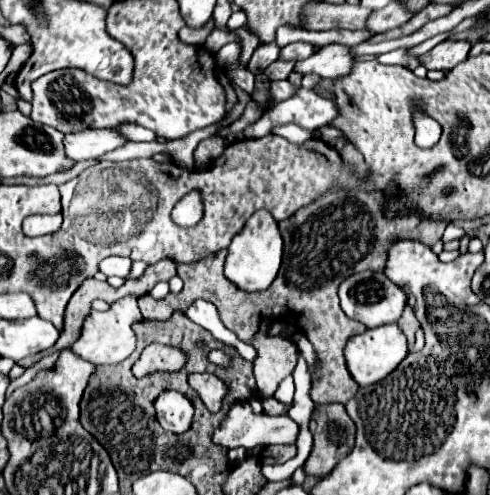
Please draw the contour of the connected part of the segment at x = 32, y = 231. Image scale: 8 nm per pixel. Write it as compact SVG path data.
M34 214L34 216L28 216L24 220L24 234L26 236L44 236L44 234L52 234L60 228L62 224L62 214L54 214L54 216L48 216L48 214Z

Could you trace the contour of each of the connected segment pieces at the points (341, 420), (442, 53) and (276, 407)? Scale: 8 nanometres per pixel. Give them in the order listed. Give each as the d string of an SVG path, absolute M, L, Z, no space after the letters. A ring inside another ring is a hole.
M338 402L316 404L312 410L312 416L310 416L310 432L314 436L314 450L312 450L310 458L306 460L304 468L306 468L306 474L322 478L322 476L330 474L330 470L342 458L346 458L350 454L350 450L354 448L354 422L346 414L344 404L338 404Z
M444 40L434 46L430 52L420 56L420 62L428 70L444 70L450 72L454 66L464 62L470 56L472 44L468 40Z
M276 398L262 400L262 406L264 406L264 412L266 414L286 414L290 410L290 404L282 404Z

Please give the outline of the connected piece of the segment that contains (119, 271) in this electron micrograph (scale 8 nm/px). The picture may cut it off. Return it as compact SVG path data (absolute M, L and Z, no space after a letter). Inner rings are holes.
M110 256L110 258L104 258L100 262L100 272L106 274L106 276L128 276L130 272L130 266L132 266L132 260L130 258L124 258L124 256Z

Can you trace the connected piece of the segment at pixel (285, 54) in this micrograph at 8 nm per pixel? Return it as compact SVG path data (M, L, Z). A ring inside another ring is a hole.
M294 42L294 44L288 44L282 48L280 60L304 60L310 54L314 54L314 46L306 44L306 42Z

